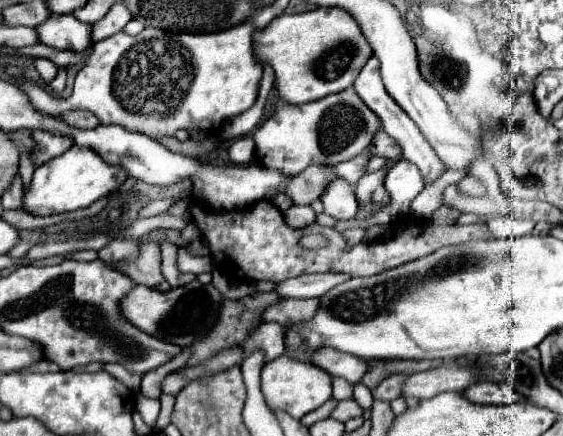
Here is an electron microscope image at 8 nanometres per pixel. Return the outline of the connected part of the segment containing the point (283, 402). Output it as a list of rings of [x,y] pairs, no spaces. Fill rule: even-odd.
[[[283,354],[283,356],[271,360],[263,366],[263,370],[261,370],[261,392],[263,392],[269,408],[285,410],[293,418],[299,420],[331,398],[331,380],[333,378],[329,374],[325,374],[325,370],[321,370],[319,366],[313,366],[311,362],[297,360],[289,354]]]

